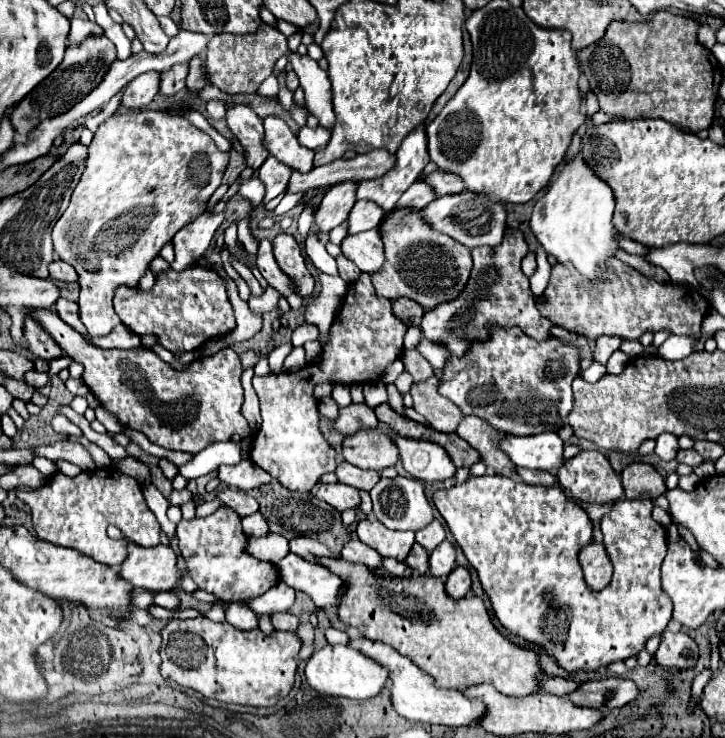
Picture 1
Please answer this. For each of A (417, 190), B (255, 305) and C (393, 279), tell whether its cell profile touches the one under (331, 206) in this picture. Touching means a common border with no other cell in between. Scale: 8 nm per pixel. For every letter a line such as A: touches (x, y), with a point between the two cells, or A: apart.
A: apart
B: apart
C: apart

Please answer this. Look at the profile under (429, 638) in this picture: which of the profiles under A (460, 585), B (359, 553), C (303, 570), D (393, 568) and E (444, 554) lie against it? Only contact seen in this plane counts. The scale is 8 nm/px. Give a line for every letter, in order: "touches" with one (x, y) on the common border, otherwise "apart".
A: touches (450, 595)
B: touches (354, 563)
C: touches (335, 574)
D: touches (406, 577)
E: touches (435, 576)

